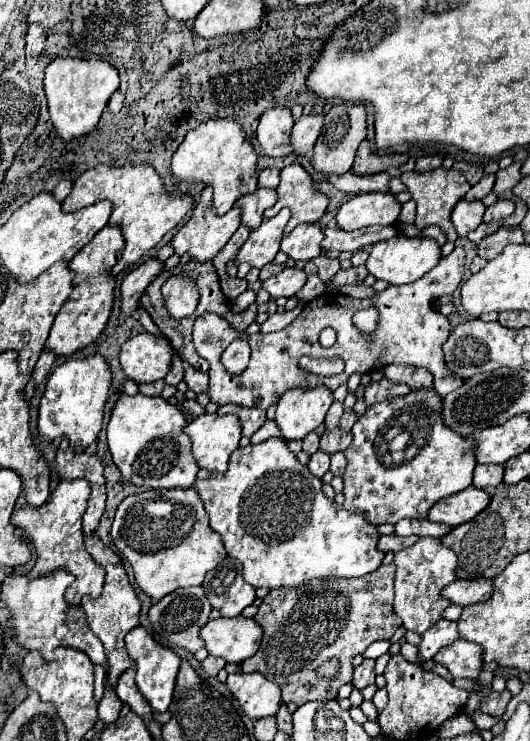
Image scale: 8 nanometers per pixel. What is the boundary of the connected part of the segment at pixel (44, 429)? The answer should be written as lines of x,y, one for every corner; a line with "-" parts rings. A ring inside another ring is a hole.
101,354
67,360
65,364
57,366
47,380
45,394
41,398
39,434
47,442
67,436
71,440
71,448
75,448
75,452
83,452
99,436
111,380
111,368

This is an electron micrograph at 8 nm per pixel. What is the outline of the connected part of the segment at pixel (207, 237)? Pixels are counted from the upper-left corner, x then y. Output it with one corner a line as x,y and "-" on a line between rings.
205,186
205,190
201,192
201,198
191,214
191,218
179,228
179,232
173,236
173,246
175,246
175,254
183,254
183,252
189,252
191,258
195,258
197,262
212,261
218,252
227,244
233,232
239,228
241,224
241,208
235,206
231,208
227,214
219,216
211,204
211,198
213,198
213,188
211,186

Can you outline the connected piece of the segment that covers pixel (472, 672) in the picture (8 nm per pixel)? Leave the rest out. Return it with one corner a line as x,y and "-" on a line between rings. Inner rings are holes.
457,640
441,648
433,660
445,666
453,678
477,678
483,668
483,648
469,640

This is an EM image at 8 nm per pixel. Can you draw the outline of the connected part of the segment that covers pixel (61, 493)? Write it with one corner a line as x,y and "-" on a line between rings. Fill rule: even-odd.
83,478
59,480
57,488
53,490
53,494
49,496
49,500
43,506
39,506
39,508
25,506
25,508
13,510
13,514
11,514
11,522
27,534
27,538
33,542
33,546
37,550
37,564
35,564
33,572
29,574
29,578
49,574
57,568
67,568
75,576
73,604
79,604
85,594
89,594
91,598
99,596
99,592
103,588
103,580
105,580
103,568
93,560
93,556
85,550
85,544
83,544
81,516
87,508
89,494
91,494
89,482

